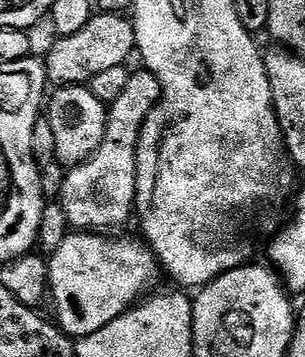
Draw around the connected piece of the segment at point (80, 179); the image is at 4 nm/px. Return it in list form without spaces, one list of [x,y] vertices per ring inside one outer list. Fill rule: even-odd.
[[[145,70],[131,71],[128,86],[116,102],[108,105],[106,118],[106,133],[104,142],[90,155],[84,163],[75,164],[62,180],[62,197],[60,203],[64,214],[68,214],[71,229],[83,228],[86,232],[75,231],[55,252],[49,253],[50,265],[50,291],[49,303],[54,303],[54,316],[59,328],[75,341],[86,336],[96,334],[96,330],[104,330],[108,322],[116,322],[129,312],[135,304],[139,303],[151,291],[150,283],[160,276],[160,265],[149,244],[145,239],[133,240],[130,236],[97,236],[94,232],[102,232],[105,228],[118,228],[126,224],[136,212],[134,199],[136,198],[136,170],[138,169],[138,143],[144,122],[148,114],[162,99],[162,87],[156,74]]]

